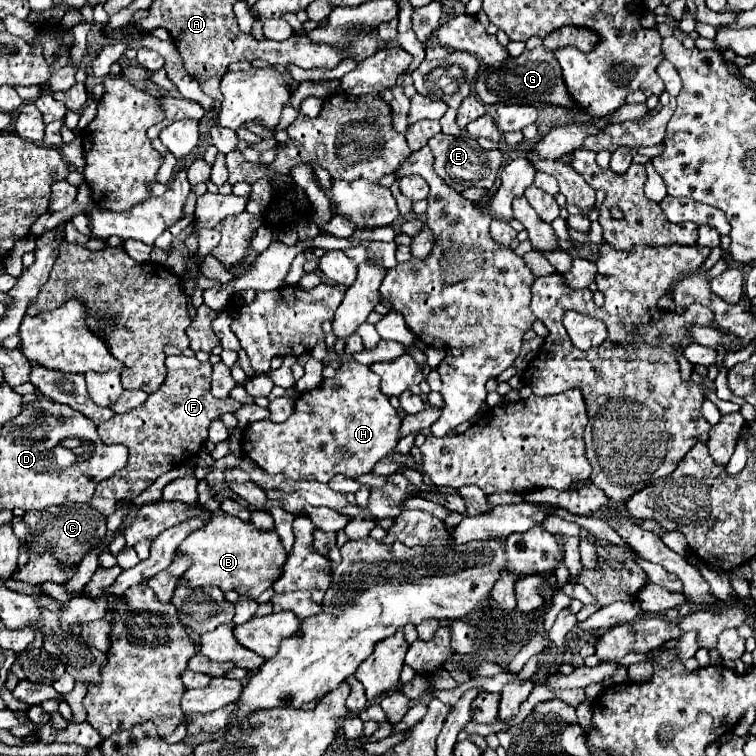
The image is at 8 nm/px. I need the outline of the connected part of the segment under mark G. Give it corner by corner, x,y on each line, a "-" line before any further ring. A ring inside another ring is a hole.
542,46
534,50
524,50
518,58
508,56
500,66
486,66
478,72
474,84
476,98
482,104
554,104
560,108
576,108
576,102
568,94
568,88
562,78
560,64
554,58
554,52
546,52

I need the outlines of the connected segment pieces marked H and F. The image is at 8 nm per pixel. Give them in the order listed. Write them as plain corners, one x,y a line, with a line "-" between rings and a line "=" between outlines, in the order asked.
350,360
336,372
334,378
324,378
318,388
298,396
294,412
286,422
274,424
266,418
248,424
242,434
242,450
268,474
284,472
290,478
316,478
318,482
328,482
334,474
344,474
350,478
362,476
366,472
372,472
372,468
382,458
392,458
402,466
416,468
416,458
412,454
396,452
396,444
400,440
400,424
402,422
396,416
396,408
392,408
388,396
384,396
378,388
376,374
368,366
=
182,354
168,356
166,370
168,374
162,386
150,394
142,406
136,406
126,414
114,414
112,420
98,426
98,434
106,444
124,444
130,452
128,466
120,470
120,474
100,482
90,500
90,506
104,516
110,516
120,500
134,500
160,474
194,460
208,438
208,426
224,412
234,412
242,406
232,398
218,399
210,394
210,362
200,362
198,358
186,358

